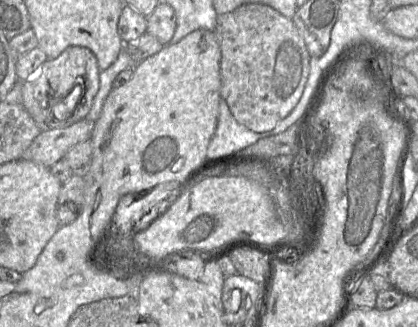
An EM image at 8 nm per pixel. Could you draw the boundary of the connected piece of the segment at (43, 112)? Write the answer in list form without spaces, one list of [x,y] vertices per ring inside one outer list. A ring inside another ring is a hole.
[[[80,46],[67,47],[57,58],[47,59],[37,73],[21,82],[22,104],[41,131],[62,129],[85,119],[91,110],[100,87],[100,69],[93,52]],[[70,91],[78,95],[74,114],[66,120],[57,120],[52,113],[52,98],[65,98]]]

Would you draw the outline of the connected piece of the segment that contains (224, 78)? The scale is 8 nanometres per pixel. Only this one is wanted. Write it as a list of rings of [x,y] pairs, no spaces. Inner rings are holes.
[[[247,3],[239,6],[232,12],[218,15],[217,25],[215,29],[220,49],[221,49],[221,62],[220,62],[220,74],[221,74],[221,97],[226,100],[226,103],[236,121],[248,129],[262,133],[267,132],[275,128],[275,126],[287,117],[299,102],[305,85],[308,80],[310,72],[310,59],[311,56],[307,50],[305,41],[300,34],[298,28],[295,26],[291,18],[287,18],[274,8],[260,3]]]

